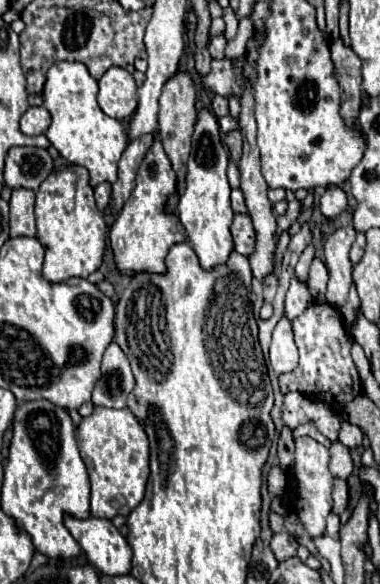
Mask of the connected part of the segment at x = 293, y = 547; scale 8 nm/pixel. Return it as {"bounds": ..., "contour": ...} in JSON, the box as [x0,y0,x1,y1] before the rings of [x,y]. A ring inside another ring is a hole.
{"bounds":[271,532,299,562],"contour":[[[279,532],[271,540],[271,550],[273,550],[273,554],[275,554],[275,558],[279,562],[295,556],[297,554],[297,546],[299,546],[299,542],[291,534],[287,534],[287,532]]]}

